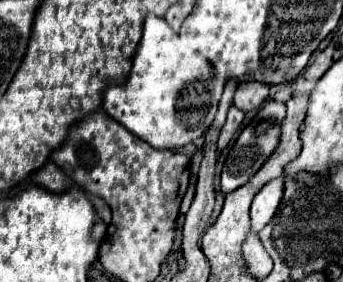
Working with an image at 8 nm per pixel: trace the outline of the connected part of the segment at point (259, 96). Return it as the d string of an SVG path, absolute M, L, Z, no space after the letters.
M245 82L245 84L237 86L233 106L239 108L241 112L249 112L249 110L255 110L255 108L263 106L267 96L269 96L269 86L267 84Z

